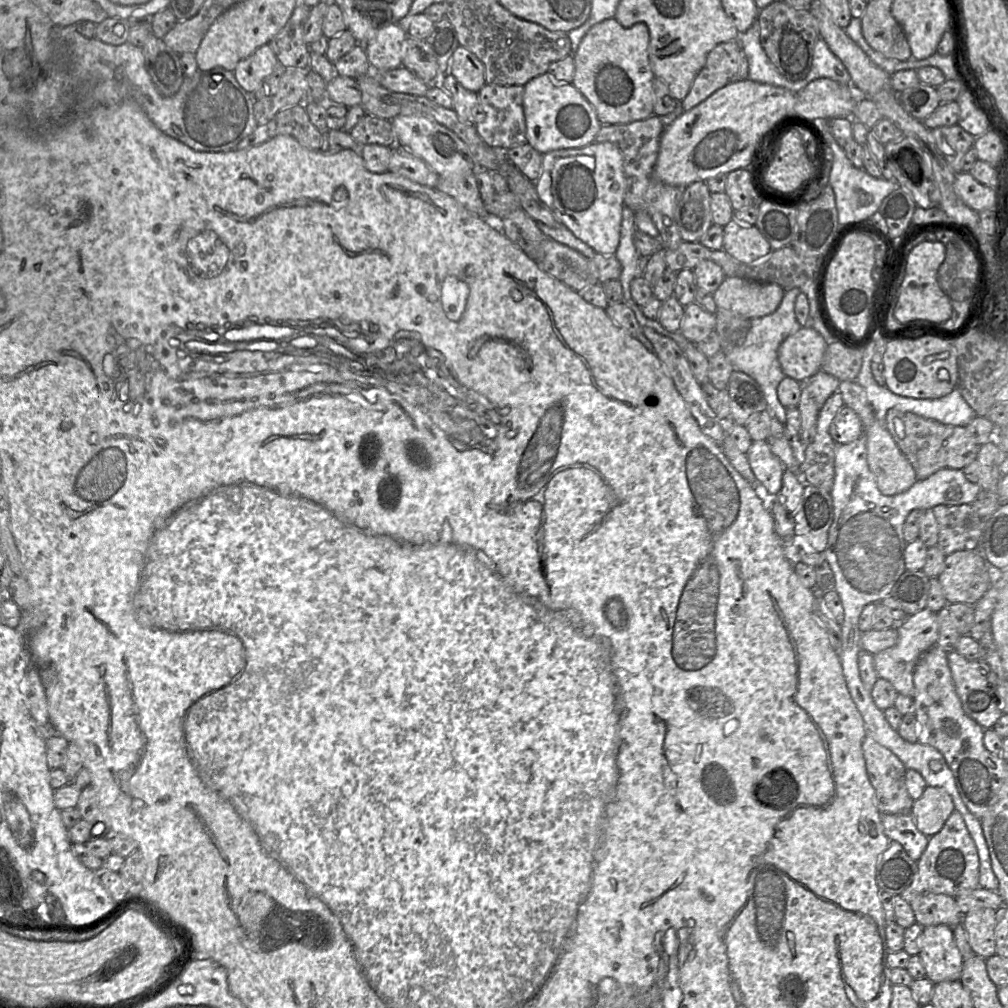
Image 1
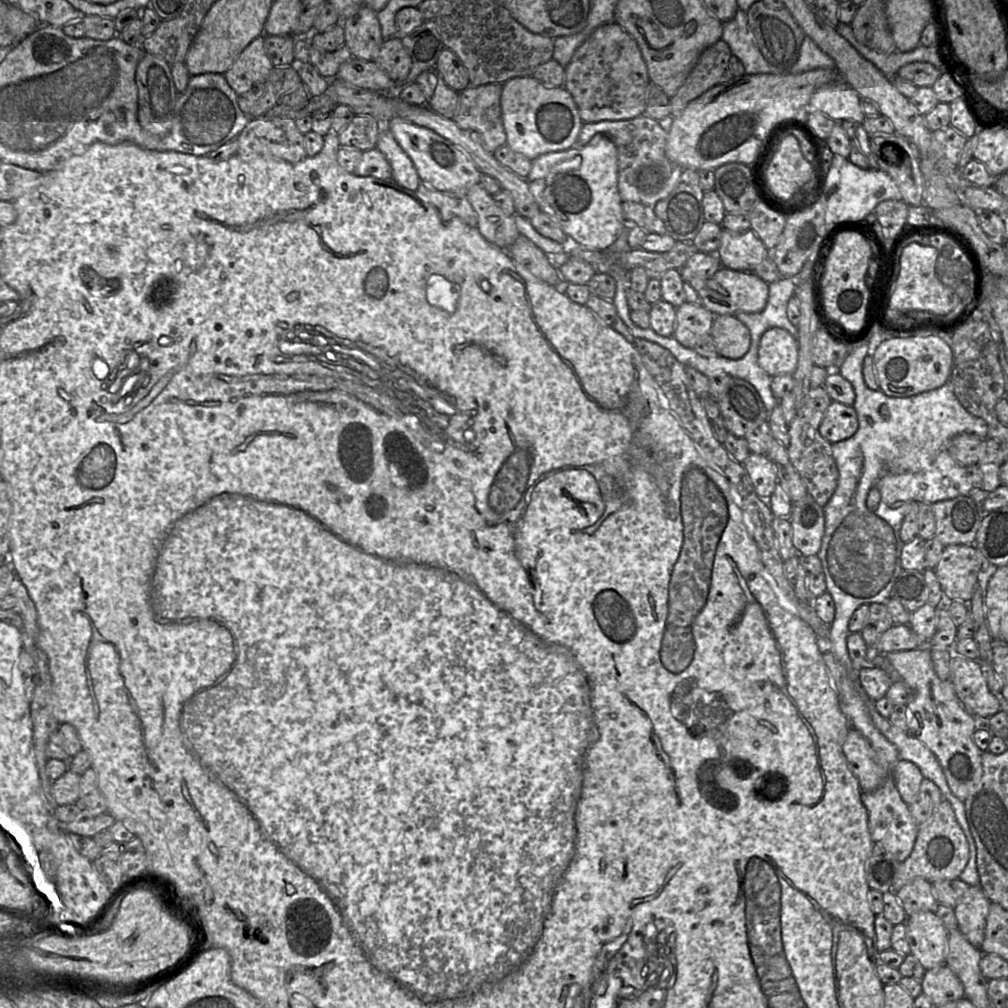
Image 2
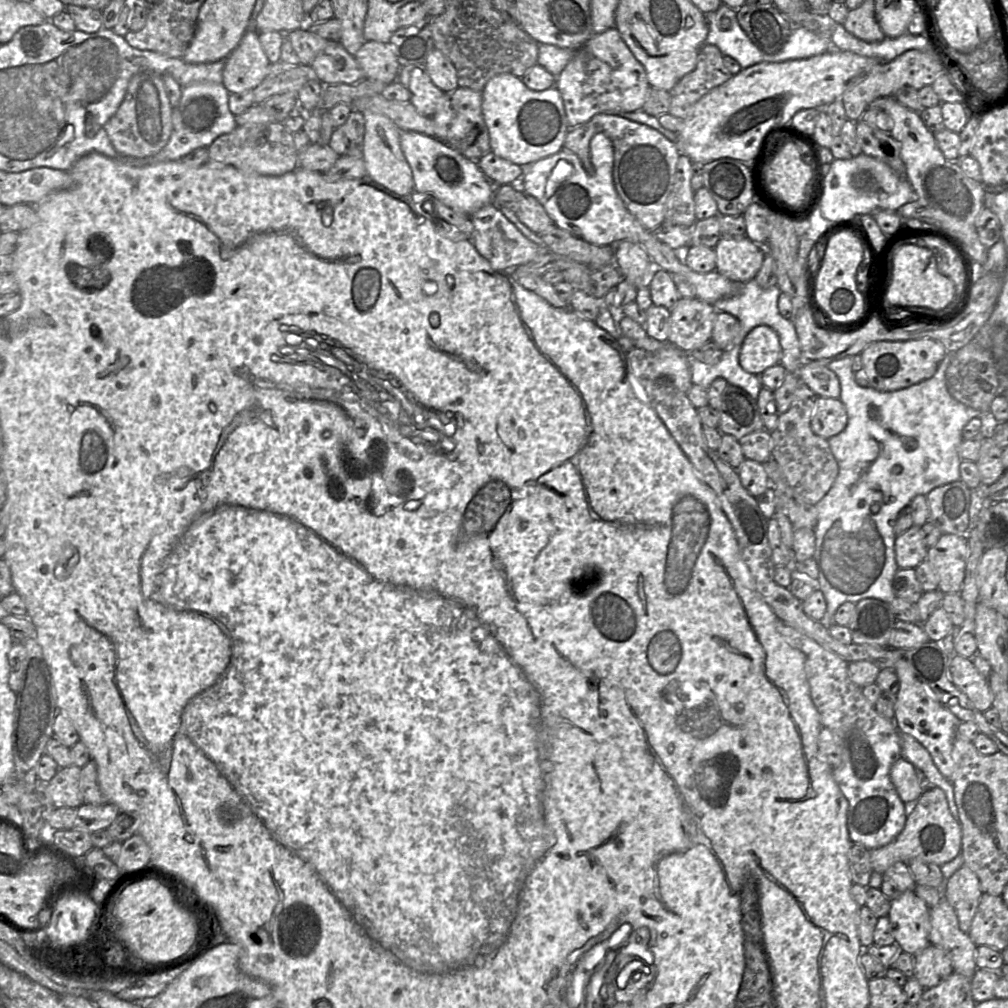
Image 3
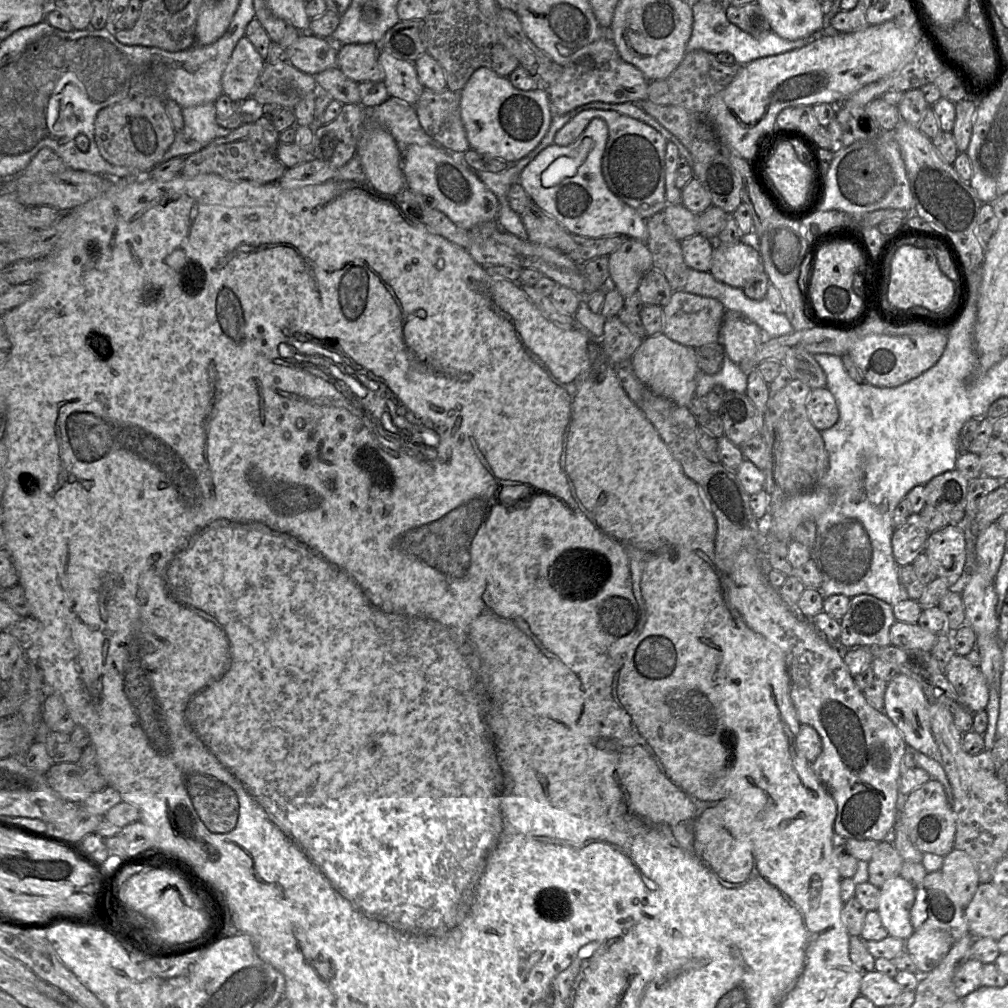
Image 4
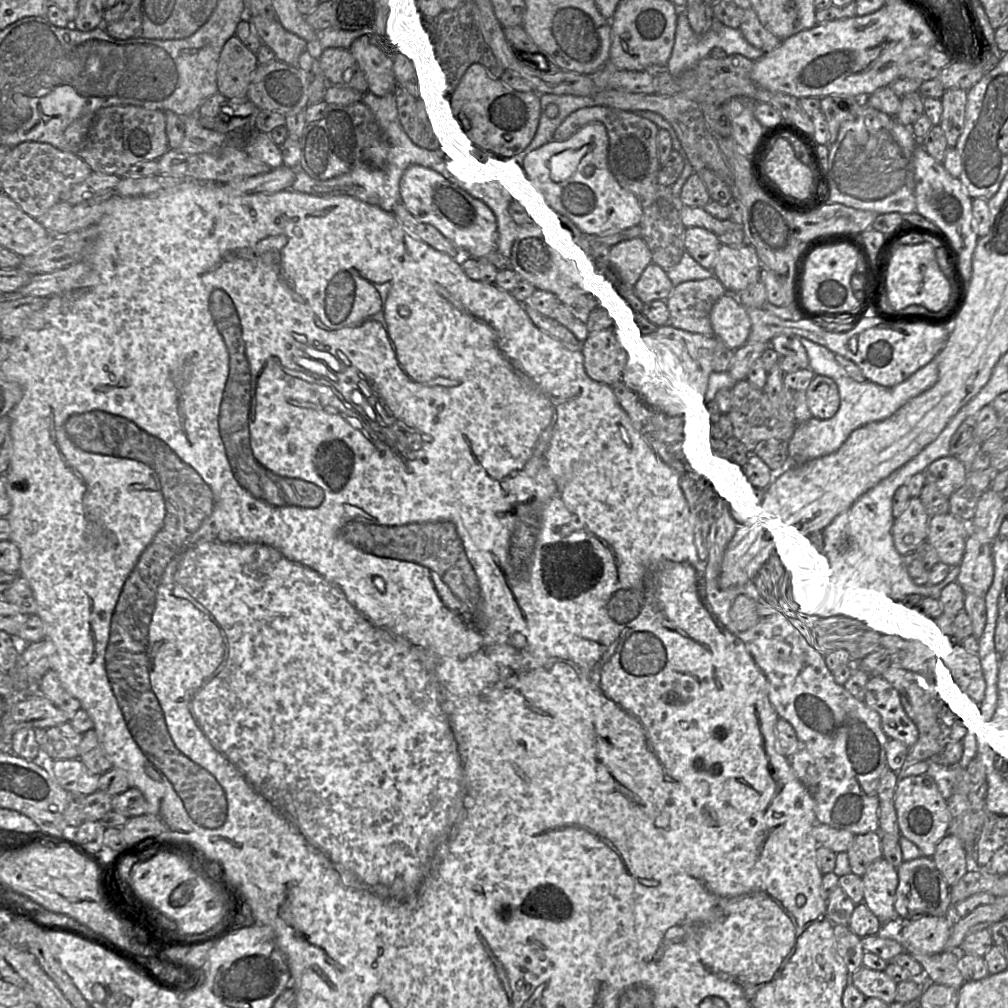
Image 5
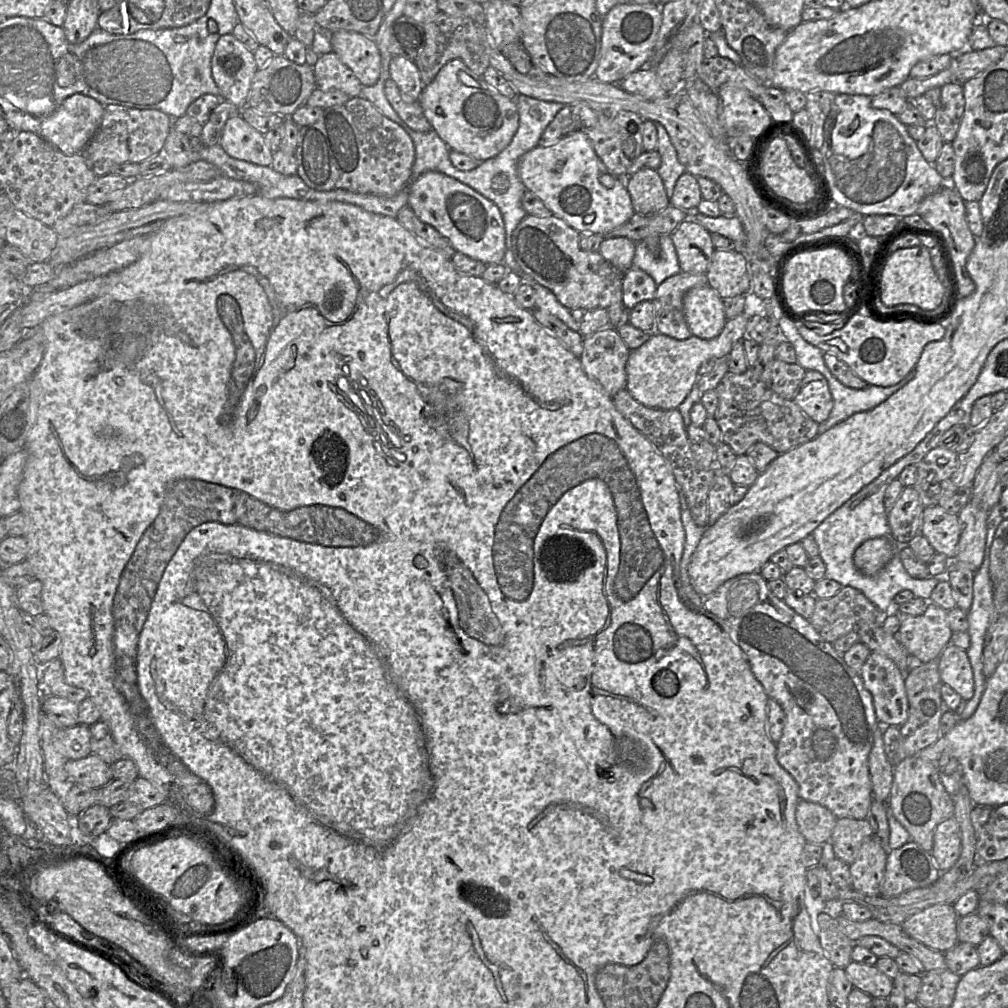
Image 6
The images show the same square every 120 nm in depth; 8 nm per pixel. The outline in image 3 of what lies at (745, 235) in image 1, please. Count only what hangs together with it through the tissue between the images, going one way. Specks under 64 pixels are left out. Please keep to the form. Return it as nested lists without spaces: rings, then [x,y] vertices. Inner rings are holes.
[[[722,238],[714,248],[716,271],[735,282],[753,280],[760,270],[766,250],[743,238]]]

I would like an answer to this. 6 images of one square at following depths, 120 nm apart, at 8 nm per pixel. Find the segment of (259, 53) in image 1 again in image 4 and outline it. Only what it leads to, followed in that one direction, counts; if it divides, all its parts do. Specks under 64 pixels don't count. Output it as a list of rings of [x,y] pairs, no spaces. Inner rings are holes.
[[[245,36],[236,44],[222,74],[223,93],[232,100],[248,98],[266,61]]]

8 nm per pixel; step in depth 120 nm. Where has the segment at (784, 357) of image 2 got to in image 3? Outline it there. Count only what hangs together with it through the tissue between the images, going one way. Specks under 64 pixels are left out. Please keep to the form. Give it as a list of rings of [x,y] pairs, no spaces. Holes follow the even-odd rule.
[[[769,326],[754,327],[744,338],[739,364],[747,372],[761,375],[767,368],[781,363],[782,349],[777,333]]]

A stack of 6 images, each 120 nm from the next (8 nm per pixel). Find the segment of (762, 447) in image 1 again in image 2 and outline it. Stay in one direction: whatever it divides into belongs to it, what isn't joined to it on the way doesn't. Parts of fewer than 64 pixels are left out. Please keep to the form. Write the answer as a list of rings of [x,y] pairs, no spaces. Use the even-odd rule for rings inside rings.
[[[750,453],[744,467],[751,479],[757,495],[768,499],[777,485],[776,469],[767,455]]]

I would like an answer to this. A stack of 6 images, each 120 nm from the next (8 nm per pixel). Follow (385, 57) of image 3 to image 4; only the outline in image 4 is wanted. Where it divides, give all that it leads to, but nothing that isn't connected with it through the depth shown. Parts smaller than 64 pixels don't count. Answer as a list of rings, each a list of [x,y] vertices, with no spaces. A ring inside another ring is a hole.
[[[344,44],[338,48],[337,68],[357,83],[383,82],[385,71],[379,63],[379,44]]]

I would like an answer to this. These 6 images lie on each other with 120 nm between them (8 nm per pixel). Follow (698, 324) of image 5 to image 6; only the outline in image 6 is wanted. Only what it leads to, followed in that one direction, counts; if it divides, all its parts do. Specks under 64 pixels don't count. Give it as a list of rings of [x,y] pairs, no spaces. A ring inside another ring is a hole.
[[[679,272],[657,286],[652,300],[656,312],[655,331],[677,340],[692,336],[683,311],[683,297],[691,288],[708,285],[706,274]]]

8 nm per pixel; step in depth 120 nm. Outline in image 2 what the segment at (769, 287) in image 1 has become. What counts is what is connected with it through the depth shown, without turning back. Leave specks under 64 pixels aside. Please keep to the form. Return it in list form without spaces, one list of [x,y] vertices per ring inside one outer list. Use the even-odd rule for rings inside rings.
[[[687,266],[679,270],[684,282],[688,282],[698,293],[703,306],[715,316],[734,315],[735,313],[758,313],[767,305],[769,296],[769,283],[763,281],[754,272],[745,272],[721,267],[709,278],[699,277]]]

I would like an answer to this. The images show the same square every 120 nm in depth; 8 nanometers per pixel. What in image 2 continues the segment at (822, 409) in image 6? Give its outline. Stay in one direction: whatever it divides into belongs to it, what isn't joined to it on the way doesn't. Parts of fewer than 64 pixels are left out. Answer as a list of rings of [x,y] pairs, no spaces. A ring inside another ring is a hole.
[[[832,401],[819,426],[819,433],[834,444],[851,438],[858,427],[859,421],[854,407]]]

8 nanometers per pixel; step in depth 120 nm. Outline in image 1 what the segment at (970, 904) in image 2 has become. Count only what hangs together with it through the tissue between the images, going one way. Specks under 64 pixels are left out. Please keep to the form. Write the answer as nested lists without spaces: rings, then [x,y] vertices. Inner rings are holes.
[[[981,908],[963,915],[962,924],[968,934],[968,942],[976,955],[985,960],[996,955],[995,927],[996,911]]]

